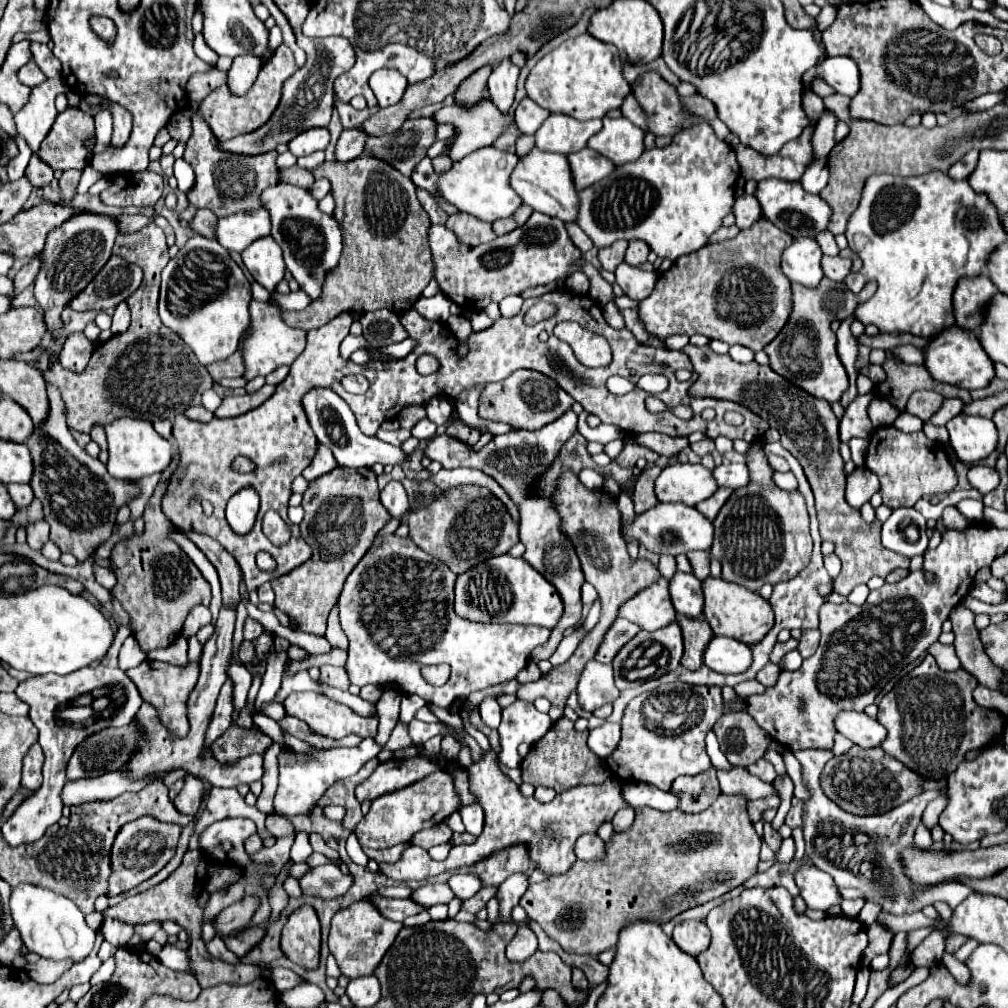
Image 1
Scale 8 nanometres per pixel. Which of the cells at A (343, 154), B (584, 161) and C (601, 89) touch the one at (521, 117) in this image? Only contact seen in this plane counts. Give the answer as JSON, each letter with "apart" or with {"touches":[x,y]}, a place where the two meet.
{"A":"apart","B":"apart","C":{"touches":[538,104]}}

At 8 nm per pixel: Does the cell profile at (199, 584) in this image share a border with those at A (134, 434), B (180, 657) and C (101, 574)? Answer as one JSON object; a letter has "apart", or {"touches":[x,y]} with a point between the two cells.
{"A":{"touches":[170,462]},"B":{"touches":[164,647]},"C":{"touches":[115,579]}}

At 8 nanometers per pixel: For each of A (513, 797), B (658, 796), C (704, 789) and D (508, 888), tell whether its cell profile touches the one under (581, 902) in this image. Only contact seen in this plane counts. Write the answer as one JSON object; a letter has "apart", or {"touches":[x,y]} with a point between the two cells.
{"A":{"touches":[566,872]},"B":{"touches":[656,809]},"C":{"touches":[699,811]},"D":{"touches":[523,893]}}

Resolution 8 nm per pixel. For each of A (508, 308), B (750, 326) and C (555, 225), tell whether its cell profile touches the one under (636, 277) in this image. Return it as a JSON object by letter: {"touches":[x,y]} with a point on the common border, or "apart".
{"A":"apart","B":{"touches":[651,291]},"C":"apart"}

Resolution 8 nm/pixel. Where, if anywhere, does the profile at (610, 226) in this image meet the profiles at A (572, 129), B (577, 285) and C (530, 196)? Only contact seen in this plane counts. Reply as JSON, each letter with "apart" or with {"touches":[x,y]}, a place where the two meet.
{"A":"apart","B":"apart","C":{"touches":[577,206]}}

